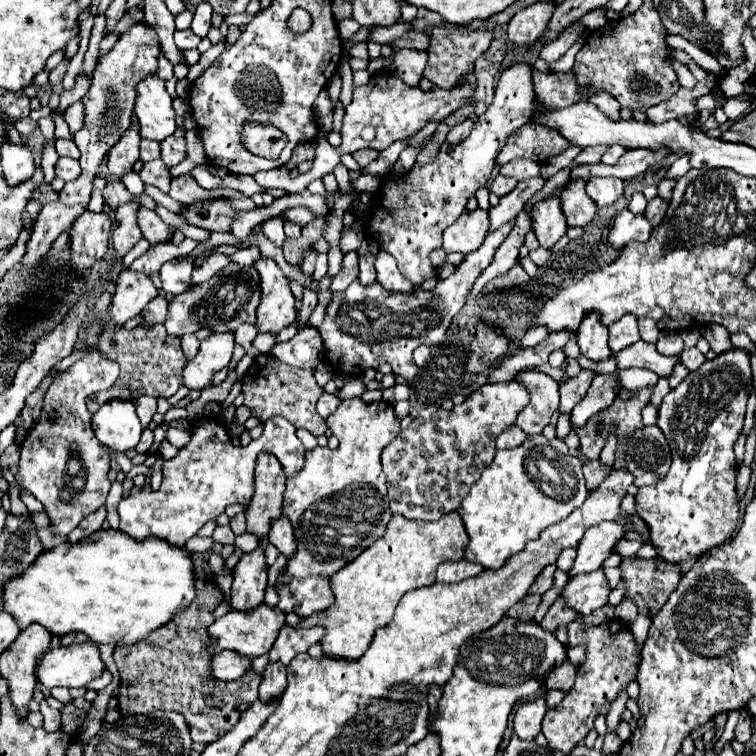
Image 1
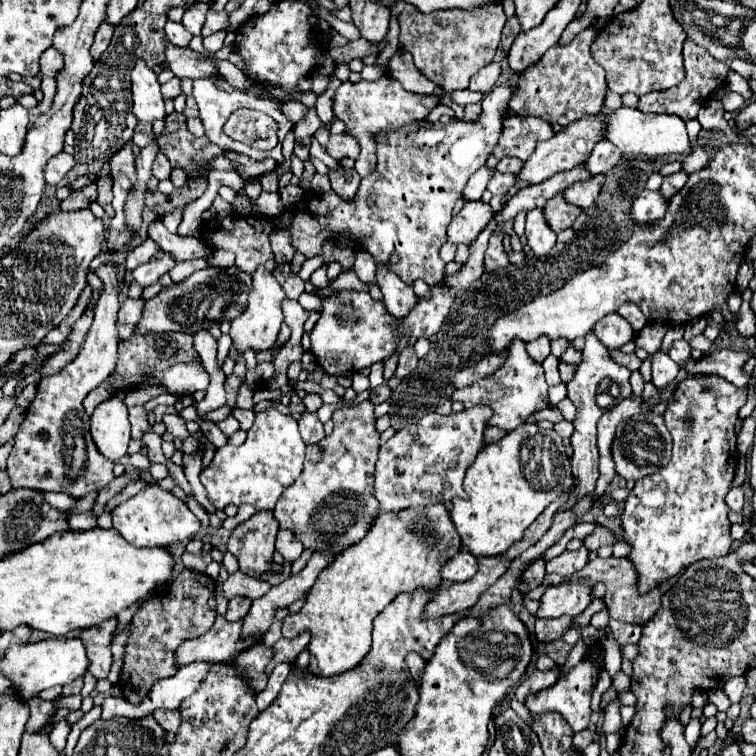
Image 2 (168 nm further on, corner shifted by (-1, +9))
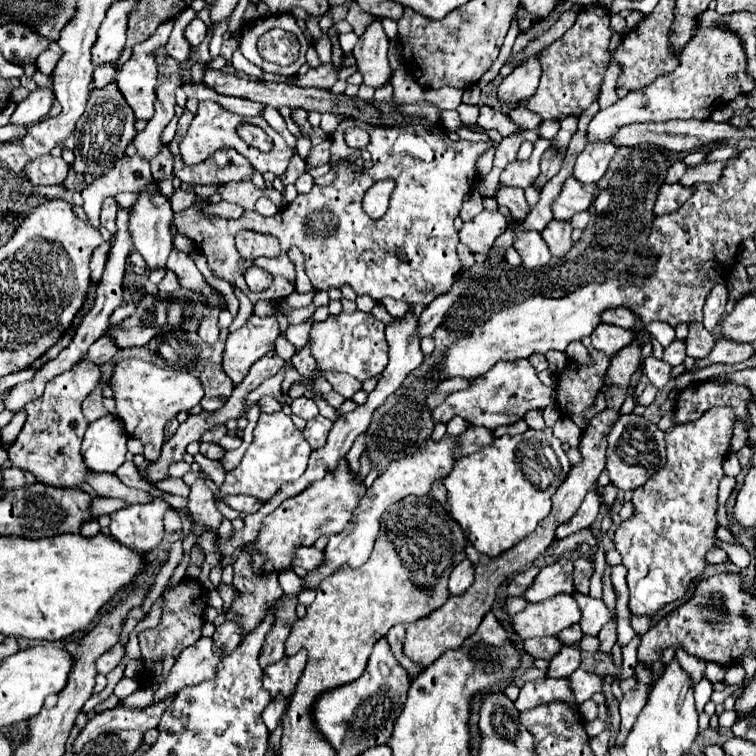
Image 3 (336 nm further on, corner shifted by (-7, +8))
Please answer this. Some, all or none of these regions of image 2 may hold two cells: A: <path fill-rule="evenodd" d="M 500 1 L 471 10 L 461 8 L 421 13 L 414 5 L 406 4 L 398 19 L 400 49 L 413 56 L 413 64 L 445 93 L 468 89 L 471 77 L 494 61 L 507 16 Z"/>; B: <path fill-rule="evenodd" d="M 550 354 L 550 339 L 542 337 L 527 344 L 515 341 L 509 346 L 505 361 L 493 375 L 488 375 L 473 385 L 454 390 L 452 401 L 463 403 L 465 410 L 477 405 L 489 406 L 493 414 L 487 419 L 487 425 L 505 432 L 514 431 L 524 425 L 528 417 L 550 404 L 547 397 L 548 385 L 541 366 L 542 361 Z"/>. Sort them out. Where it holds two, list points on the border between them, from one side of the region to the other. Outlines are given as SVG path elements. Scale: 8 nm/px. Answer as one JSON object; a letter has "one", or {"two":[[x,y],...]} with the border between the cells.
{"A":"one","B":{"two":[[526,344],[526,352],[540,363]]}}

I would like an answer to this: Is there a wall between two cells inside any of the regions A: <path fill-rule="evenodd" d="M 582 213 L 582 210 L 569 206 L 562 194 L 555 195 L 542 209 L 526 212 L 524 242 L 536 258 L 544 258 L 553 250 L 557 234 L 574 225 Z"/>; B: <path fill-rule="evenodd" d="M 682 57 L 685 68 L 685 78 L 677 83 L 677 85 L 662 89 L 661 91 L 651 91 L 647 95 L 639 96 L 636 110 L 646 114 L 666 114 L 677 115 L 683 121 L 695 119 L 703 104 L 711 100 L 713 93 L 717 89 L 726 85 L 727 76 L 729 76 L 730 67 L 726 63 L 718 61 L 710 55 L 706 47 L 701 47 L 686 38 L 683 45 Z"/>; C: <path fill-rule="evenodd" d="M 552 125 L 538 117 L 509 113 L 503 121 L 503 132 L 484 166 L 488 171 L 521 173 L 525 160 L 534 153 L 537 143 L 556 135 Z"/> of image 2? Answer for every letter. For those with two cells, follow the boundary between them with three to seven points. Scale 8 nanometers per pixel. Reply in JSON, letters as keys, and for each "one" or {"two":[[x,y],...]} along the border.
{"A":{"two":[[541,209],[545,223],[556,234]]},"B":"one","C":{"two":[[523,162],[514,156],[506,156],[495,166],[496,169]]}}

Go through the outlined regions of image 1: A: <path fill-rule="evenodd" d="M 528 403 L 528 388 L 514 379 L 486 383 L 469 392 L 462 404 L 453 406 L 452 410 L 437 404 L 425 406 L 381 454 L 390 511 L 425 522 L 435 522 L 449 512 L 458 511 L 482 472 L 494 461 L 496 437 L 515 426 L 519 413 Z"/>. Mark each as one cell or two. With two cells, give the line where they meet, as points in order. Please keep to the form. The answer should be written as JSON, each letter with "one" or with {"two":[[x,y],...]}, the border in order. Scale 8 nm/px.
{"A":"one"}

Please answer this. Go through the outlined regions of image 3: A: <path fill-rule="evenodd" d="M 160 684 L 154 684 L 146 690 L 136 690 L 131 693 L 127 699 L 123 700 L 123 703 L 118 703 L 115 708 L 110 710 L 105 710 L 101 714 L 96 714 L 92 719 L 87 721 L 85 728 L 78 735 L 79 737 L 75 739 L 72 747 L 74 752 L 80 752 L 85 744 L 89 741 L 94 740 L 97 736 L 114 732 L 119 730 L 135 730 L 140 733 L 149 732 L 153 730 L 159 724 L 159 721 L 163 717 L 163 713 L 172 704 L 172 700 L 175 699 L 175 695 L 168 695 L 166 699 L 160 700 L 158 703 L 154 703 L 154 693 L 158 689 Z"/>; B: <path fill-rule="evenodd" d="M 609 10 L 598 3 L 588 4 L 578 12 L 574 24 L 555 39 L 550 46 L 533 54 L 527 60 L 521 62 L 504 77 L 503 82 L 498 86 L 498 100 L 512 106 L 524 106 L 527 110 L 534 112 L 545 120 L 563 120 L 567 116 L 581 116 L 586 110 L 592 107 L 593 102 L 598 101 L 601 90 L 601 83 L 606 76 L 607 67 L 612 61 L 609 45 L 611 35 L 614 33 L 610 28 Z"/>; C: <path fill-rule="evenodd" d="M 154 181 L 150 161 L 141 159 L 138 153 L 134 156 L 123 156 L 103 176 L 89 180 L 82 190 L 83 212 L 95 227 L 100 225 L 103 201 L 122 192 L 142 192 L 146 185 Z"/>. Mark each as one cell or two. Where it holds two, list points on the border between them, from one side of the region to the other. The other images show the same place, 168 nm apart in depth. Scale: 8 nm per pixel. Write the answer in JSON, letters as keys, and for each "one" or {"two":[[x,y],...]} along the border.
{"A":{"two":[[153,703],[145,707],[129,707],[122,704]]},"B":{"two":[[540,53],[541,75],[536,90],[528,97],[520,99],[514,105]]},"C":"one"}

